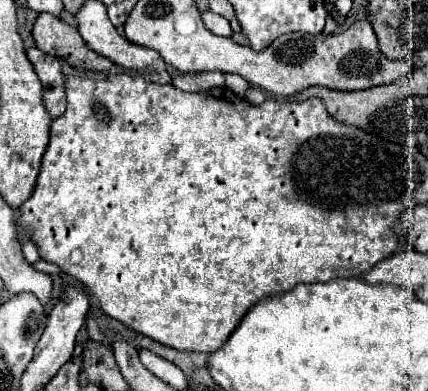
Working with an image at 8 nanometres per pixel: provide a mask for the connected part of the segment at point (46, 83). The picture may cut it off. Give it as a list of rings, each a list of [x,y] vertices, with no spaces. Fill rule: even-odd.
[[[27,48],[27,58],[33,64],[41,84],[43,84],[43,102],[51,116],[61,116],[65,112],[65,76],[61,64],[55,56],[41,52],[39,48]]]

